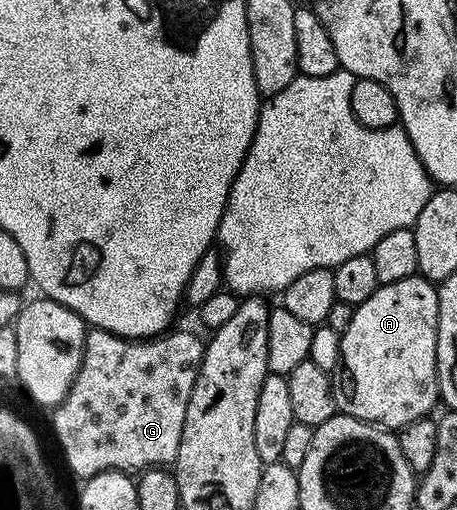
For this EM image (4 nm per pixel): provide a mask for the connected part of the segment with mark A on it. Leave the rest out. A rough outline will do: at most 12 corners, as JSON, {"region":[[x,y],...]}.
{"region":[[415,276],[354,307],[339,411],[401,428],[439,405],[438,291]]}

